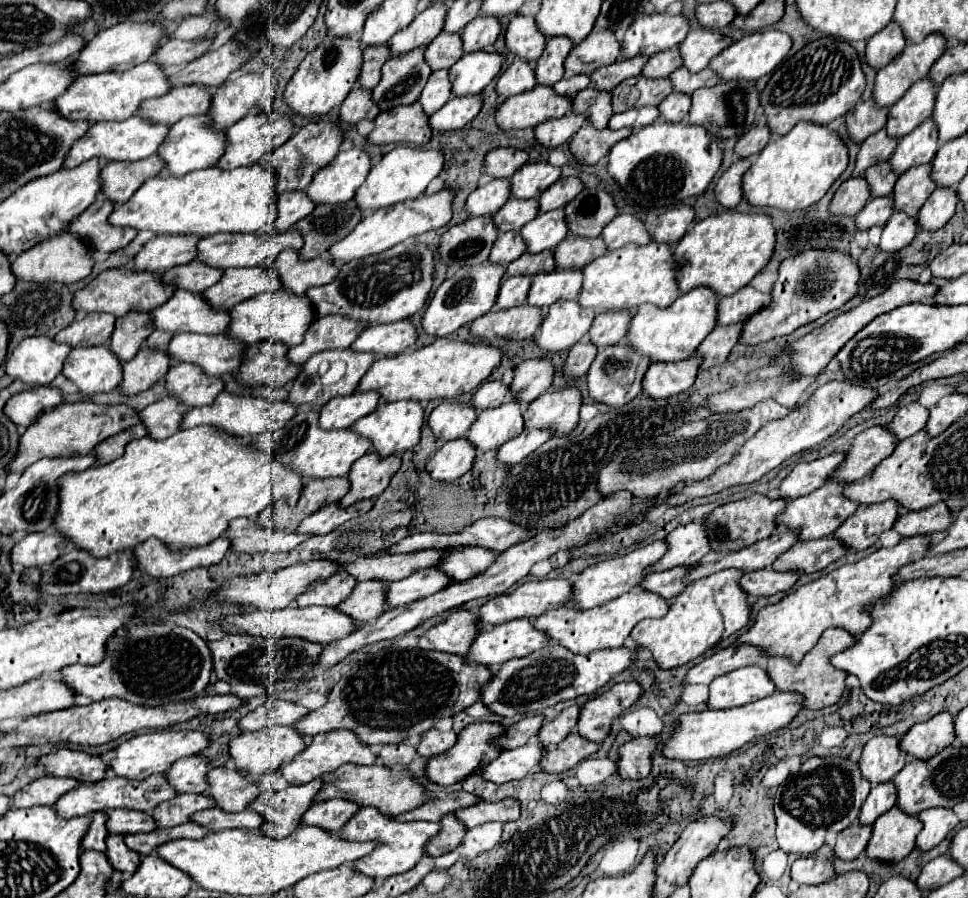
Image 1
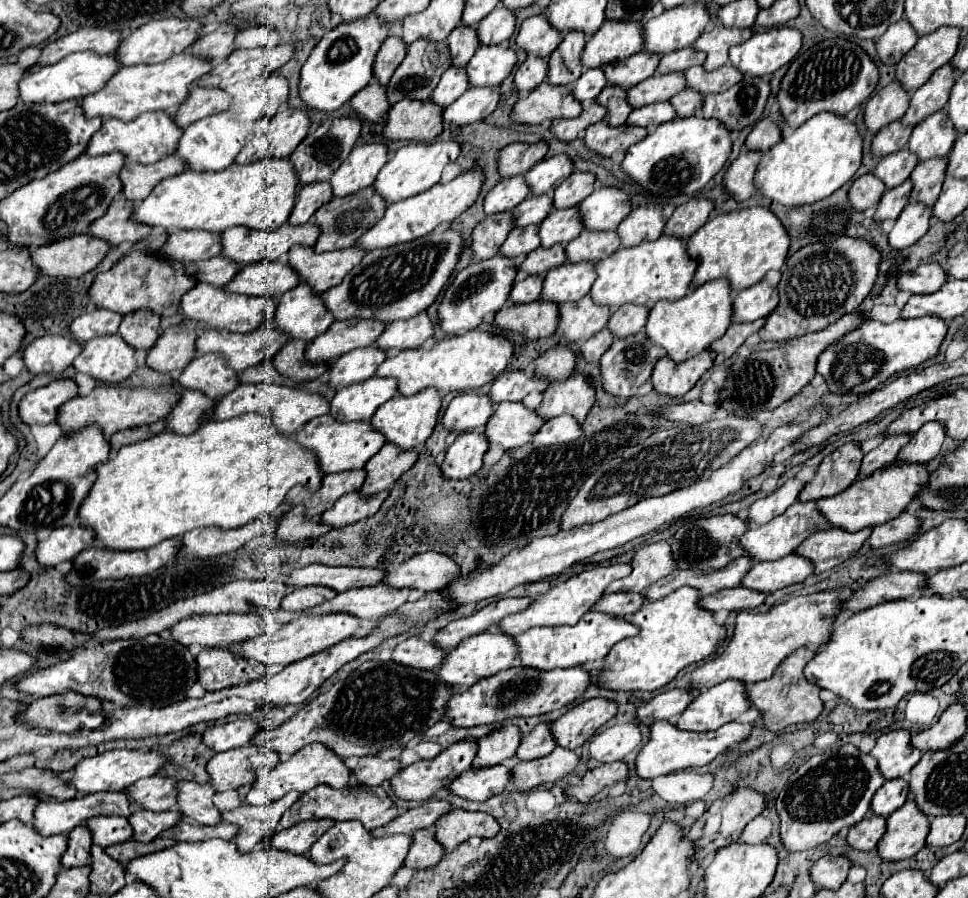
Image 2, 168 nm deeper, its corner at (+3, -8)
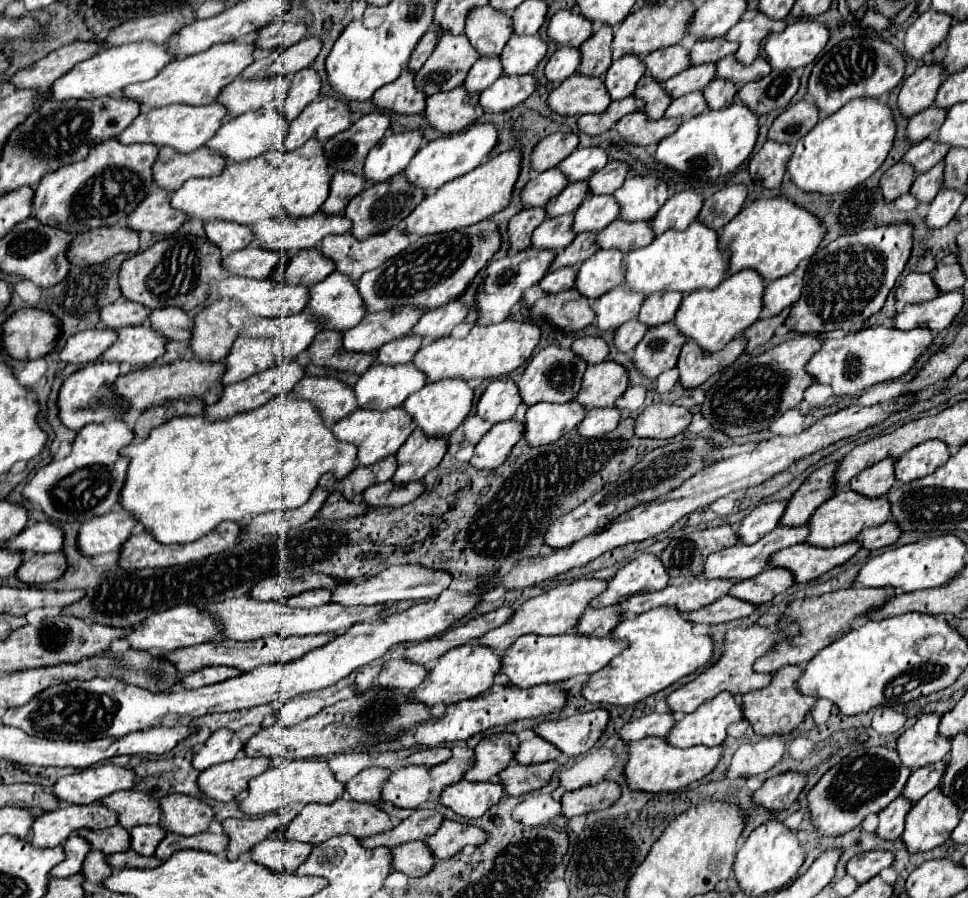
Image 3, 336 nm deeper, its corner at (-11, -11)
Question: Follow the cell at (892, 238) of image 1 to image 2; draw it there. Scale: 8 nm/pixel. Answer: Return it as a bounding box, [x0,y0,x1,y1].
[889,205,933,249]

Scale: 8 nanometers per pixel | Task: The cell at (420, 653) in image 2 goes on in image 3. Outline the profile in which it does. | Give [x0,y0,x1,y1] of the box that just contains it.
[371,658,429,690]

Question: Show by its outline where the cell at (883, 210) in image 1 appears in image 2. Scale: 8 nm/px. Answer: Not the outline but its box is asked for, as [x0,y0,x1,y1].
[875,179,913,221]

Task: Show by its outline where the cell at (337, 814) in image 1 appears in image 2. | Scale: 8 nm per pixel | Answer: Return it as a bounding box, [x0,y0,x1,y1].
[267,821,333,855]

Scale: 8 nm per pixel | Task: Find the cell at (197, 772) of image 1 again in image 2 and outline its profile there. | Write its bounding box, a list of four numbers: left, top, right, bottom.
[125,775,177,811]

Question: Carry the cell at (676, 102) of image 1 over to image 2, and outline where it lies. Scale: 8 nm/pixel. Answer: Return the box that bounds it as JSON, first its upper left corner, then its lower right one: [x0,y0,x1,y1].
[671,89,703,117]

